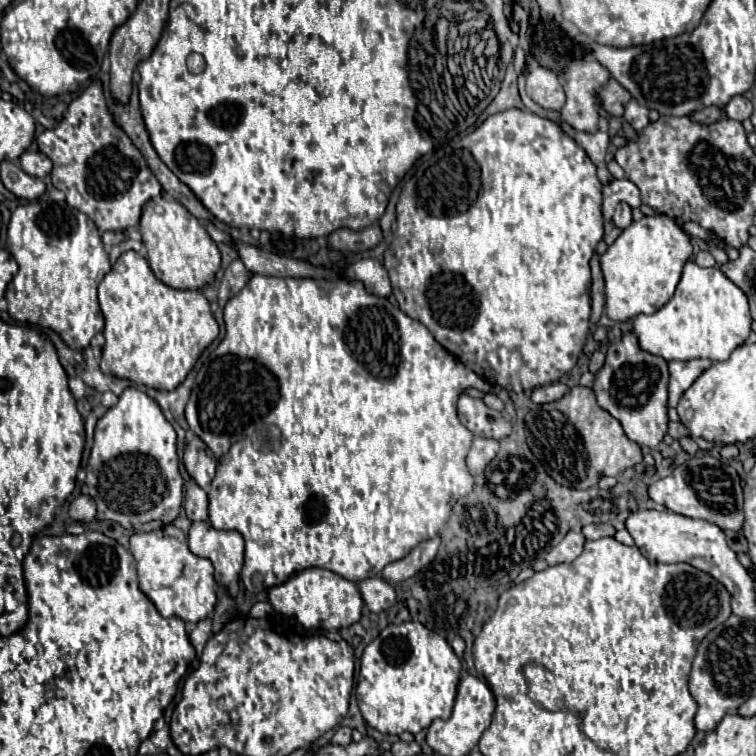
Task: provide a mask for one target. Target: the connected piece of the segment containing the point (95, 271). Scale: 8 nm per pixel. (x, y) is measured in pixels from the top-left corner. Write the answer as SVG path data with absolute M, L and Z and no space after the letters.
M40 198L12 212L6 244L18 262L18 274L4 294L8 314L16 322L52 328L72 350L84 350L104 328L96 288L110 272L110 260L94 222L68 204Z

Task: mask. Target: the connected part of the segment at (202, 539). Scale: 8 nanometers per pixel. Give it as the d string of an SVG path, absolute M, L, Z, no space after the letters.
M194 522L188 534L188 546L192 554L210 558L214 564L216 582L228 590L234 598L238 596L238 578L244 564L244 540L238 532L214 530L208 522Z

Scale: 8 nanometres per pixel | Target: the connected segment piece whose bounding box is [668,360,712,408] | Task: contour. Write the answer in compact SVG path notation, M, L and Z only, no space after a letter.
M688 360L688 362L670 362L670 398L668 406L676 408L680 396L692 386L692 382L706 370L710 368L710 360Z

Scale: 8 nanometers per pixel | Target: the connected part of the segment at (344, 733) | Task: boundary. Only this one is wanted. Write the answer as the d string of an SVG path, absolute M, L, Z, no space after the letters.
M340 726L340 728L336 730L336 734L334 734L332 740L334 740L336 744L340 744L340 746L348 746L348 744L352 742L352 728Z

